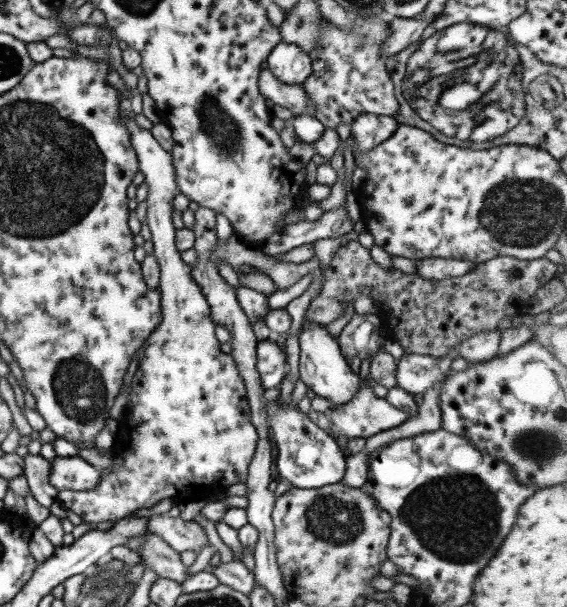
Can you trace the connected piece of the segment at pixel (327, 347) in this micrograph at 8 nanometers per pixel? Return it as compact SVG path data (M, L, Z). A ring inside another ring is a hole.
M302 321L302 331L298 336L301 358L299 360L300 379L315 395L331 402L331 409L348 403L359 390L360 376L353 373L335 338L317 321Z

